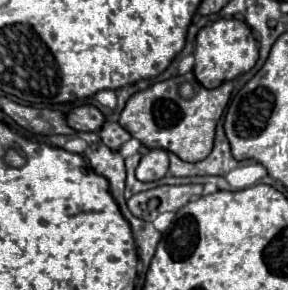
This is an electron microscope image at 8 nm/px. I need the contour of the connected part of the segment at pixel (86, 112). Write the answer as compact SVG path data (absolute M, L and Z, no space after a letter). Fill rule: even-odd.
M82 105L68 113L68 125L78 133L96 133L104 125L104 115L94 105Z

